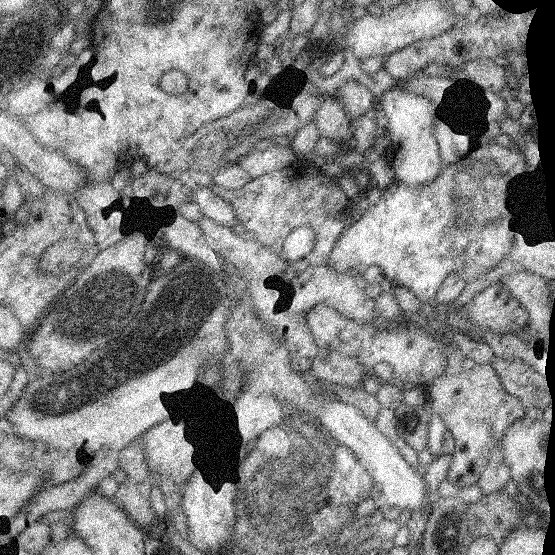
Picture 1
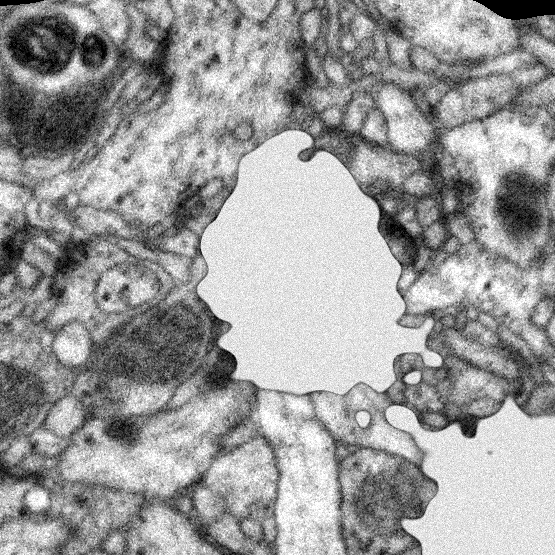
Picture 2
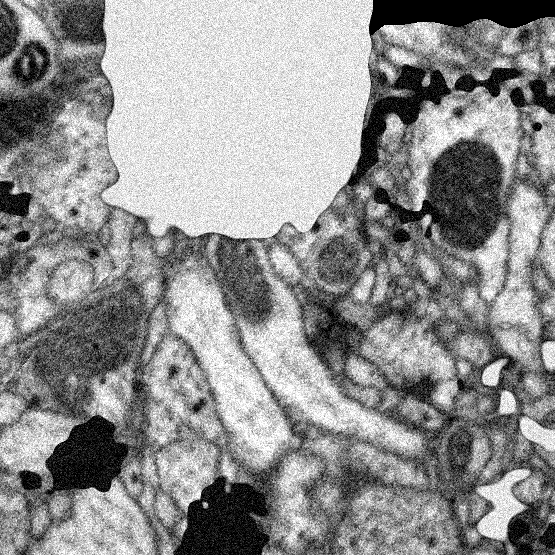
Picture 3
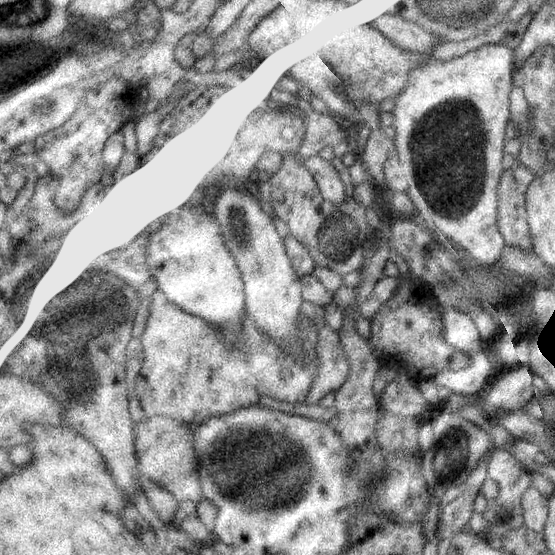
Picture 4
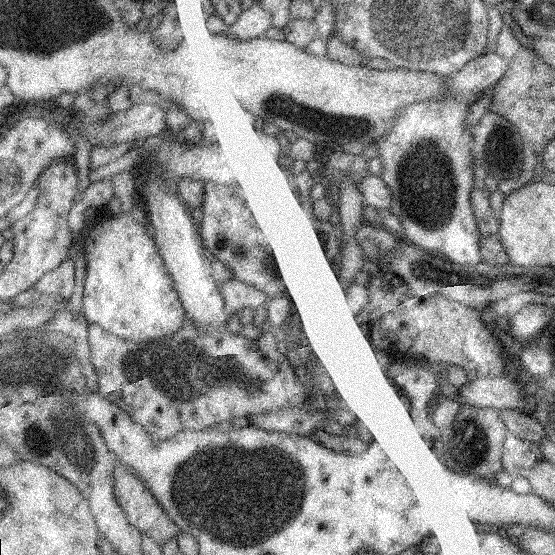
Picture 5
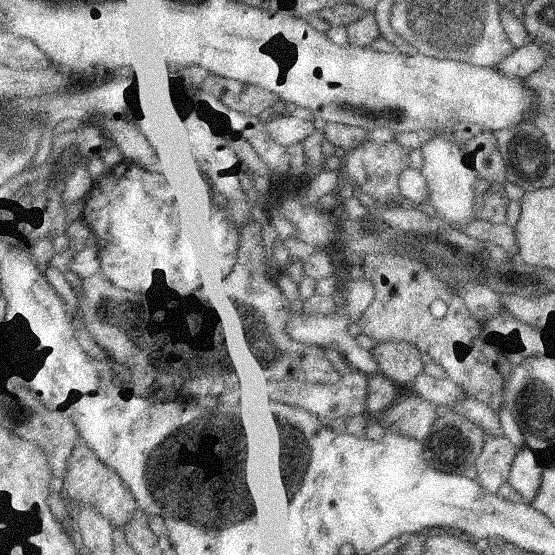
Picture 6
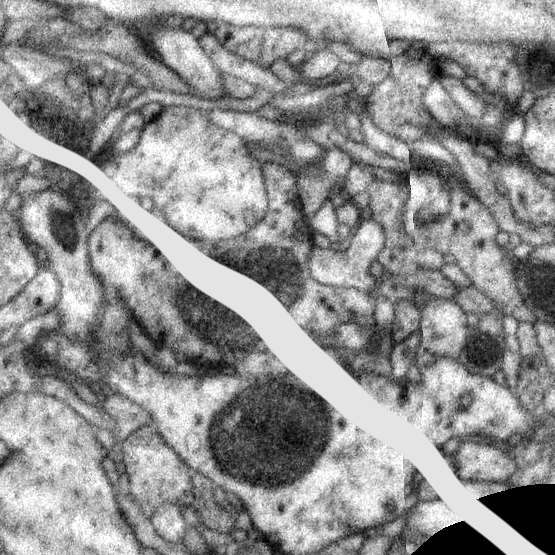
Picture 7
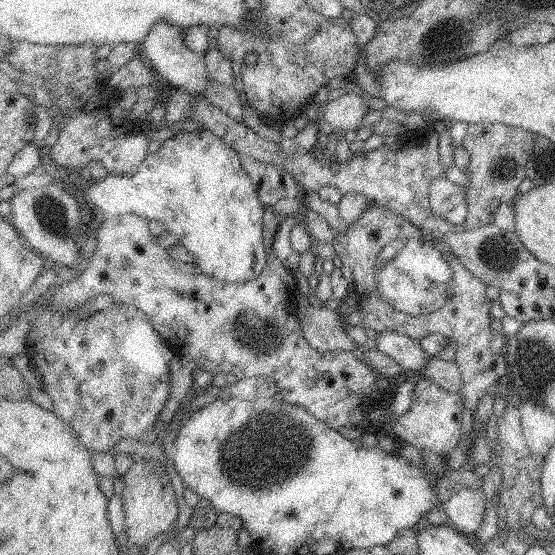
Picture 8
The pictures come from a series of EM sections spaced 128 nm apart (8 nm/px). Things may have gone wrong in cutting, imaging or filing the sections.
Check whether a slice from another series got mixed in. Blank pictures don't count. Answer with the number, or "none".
none

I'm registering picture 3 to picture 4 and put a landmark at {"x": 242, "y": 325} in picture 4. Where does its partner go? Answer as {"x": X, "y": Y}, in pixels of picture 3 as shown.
{"x": 233, "y": 344}

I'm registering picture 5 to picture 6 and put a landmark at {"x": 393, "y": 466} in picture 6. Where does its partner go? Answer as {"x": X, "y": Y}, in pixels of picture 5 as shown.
{"x": 393, "y": 480}

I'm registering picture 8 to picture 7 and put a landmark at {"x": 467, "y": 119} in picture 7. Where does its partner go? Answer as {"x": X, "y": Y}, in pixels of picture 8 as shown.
{"x": 461, "y": 200}

